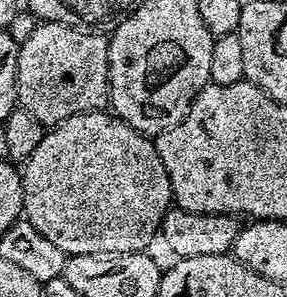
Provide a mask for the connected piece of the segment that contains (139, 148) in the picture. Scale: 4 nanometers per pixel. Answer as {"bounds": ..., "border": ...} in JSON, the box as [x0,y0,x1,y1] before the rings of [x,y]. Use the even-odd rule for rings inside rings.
{"bounds":[21,111,172,257],"border":[[[106,111],[69,117],[61,125],[43,132],[40,147],[32,151],[21,174],[25,220],[30,221],[50,245],[60,247],[62,253],[72,257],[149,250],[150,240],[158,234],[162,220],[172,208],[168,171],[164,171],[153,140]]]}

